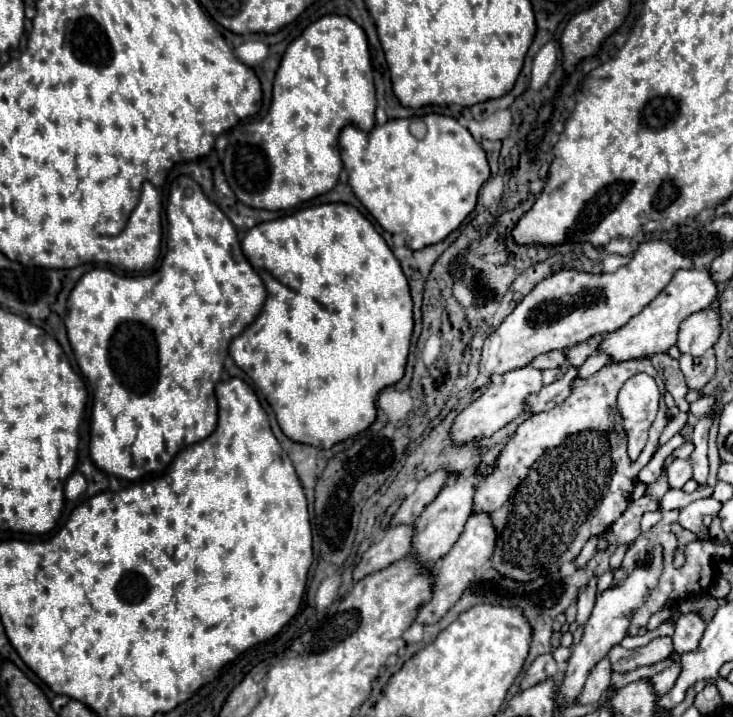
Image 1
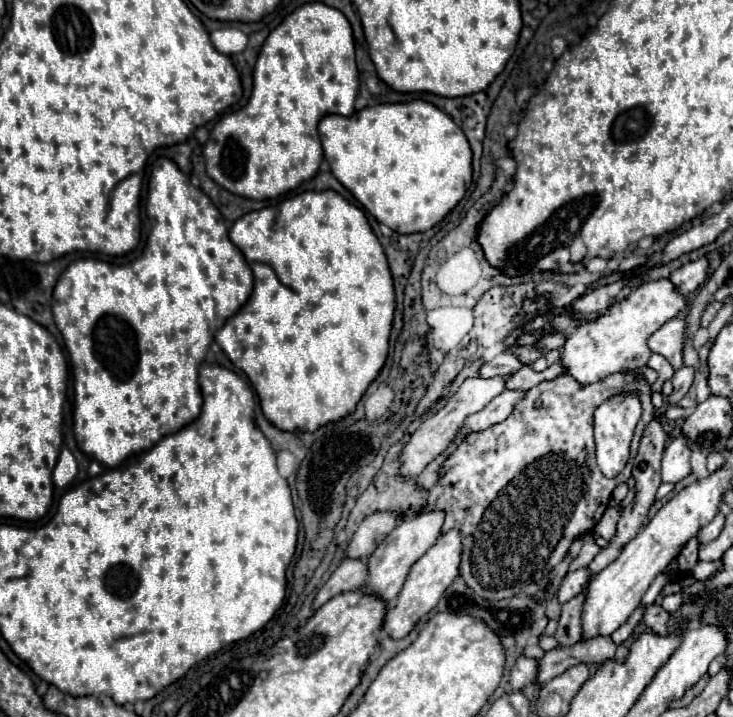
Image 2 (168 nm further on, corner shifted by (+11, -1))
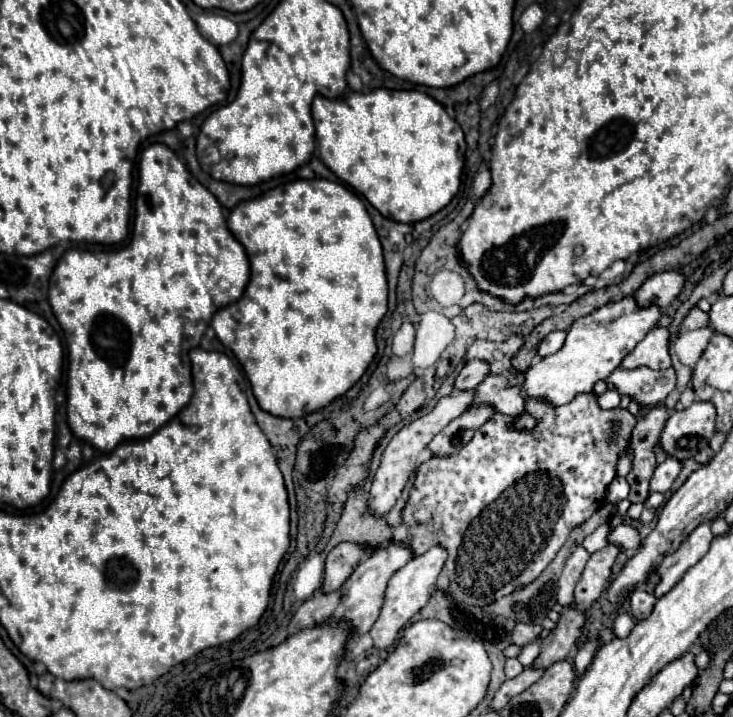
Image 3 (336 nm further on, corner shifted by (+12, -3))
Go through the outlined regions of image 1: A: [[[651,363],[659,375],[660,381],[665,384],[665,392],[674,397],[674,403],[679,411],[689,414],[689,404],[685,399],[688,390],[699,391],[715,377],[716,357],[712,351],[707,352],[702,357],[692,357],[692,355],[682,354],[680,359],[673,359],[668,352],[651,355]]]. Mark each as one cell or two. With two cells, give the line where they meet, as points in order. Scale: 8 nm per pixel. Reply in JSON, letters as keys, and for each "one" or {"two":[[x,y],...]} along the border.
{"A":{"two":[[678,360],[679,369],[689,389]]}}

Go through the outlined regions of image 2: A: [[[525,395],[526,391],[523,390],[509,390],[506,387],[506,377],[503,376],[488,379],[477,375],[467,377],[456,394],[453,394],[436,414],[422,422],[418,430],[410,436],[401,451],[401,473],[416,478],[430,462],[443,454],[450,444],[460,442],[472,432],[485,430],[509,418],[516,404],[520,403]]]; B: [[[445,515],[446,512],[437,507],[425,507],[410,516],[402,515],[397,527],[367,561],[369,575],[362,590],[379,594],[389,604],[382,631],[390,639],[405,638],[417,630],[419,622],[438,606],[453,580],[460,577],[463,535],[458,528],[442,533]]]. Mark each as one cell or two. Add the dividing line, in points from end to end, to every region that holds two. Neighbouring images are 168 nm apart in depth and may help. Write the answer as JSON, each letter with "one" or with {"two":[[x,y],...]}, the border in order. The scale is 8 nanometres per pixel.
{"A":{"two":[[508,389],[493,397],[479,411],[473,413],[467,419],[460,431],[464,436]]},"B":{"two":[[442,533],[410,567],[397,597],[389,604]]}}

